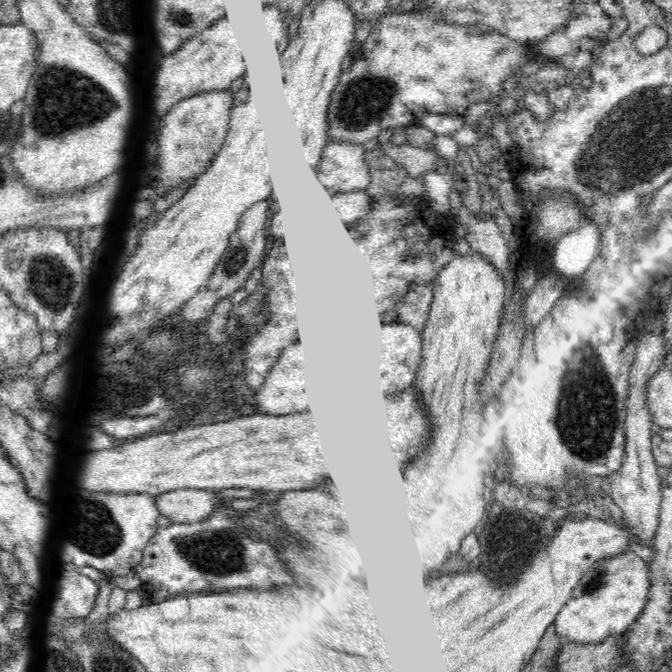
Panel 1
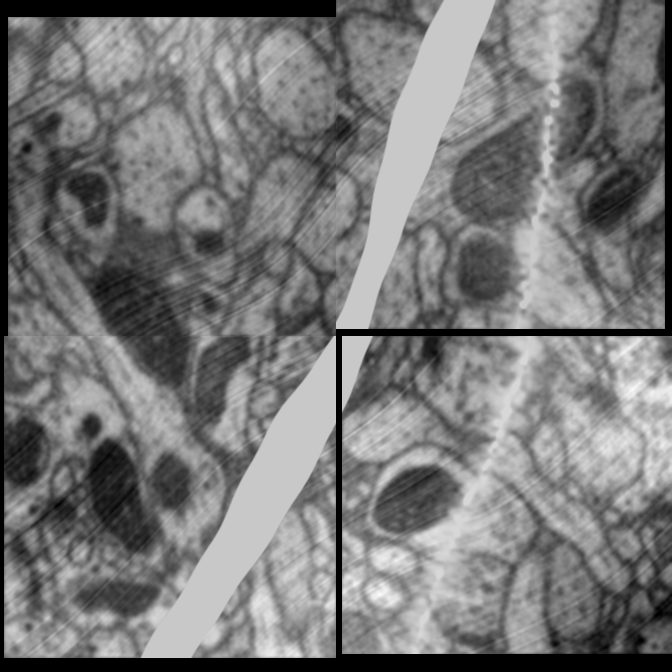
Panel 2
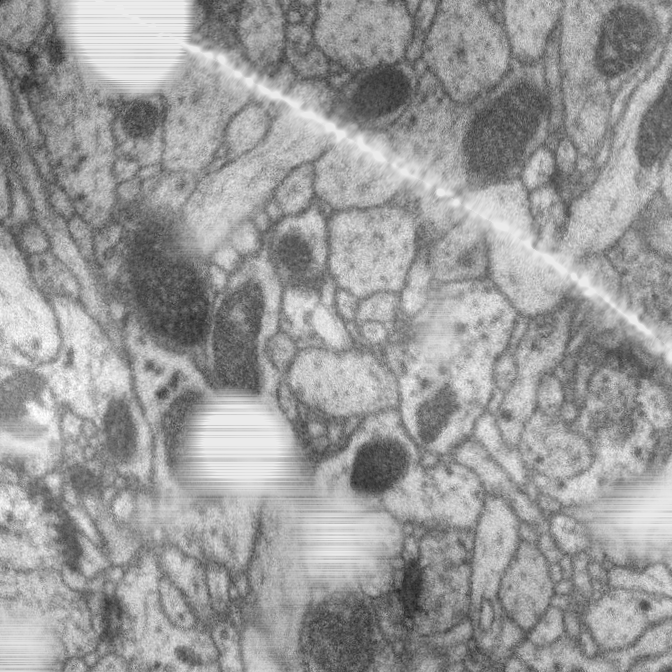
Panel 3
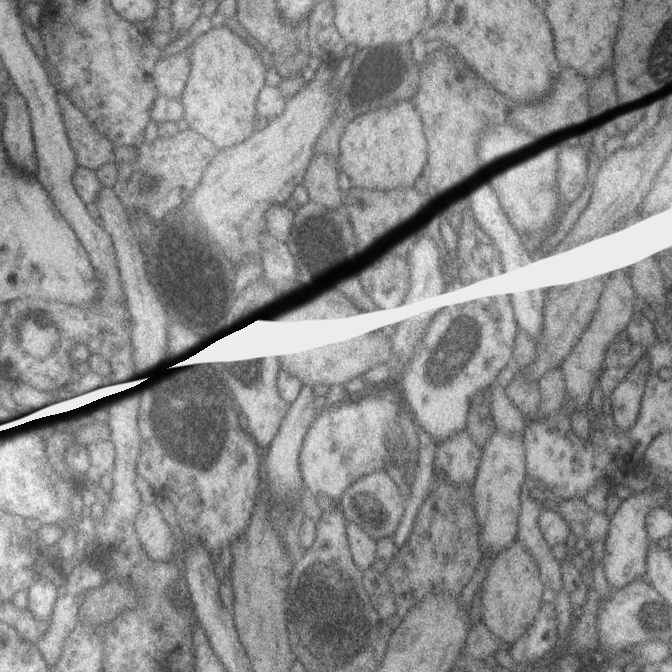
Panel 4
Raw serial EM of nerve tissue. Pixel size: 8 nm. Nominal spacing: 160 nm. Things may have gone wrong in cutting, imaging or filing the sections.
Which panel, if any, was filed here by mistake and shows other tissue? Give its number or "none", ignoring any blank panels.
1

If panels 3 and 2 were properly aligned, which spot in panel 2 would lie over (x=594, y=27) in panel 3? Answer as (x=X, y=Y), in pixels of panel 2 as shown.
(x=646, y=45)

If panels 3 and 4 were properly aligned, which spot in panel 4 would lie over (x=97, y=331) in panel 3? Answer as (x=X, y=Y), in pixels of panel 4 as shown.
(x=123, y=275)

